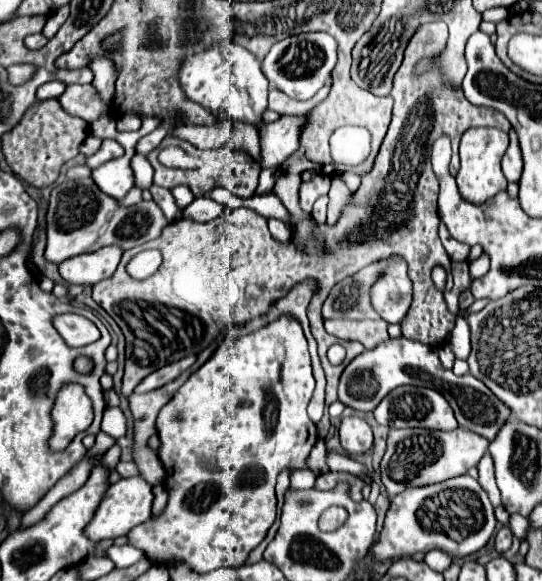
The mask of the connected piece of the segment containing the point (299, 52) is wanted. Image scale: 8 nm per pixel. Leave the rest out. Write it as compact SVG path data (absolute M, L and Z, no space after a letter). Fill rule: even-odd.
M313 32L313 34L297 34L277 42L269 54L261 62L261 70L269 84L289 98L309 100L319 88L329 84L331 70L337 62L337 42L329 38L329 34Z

